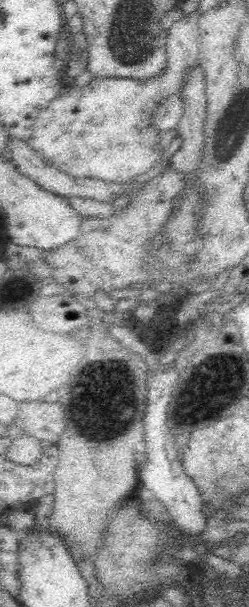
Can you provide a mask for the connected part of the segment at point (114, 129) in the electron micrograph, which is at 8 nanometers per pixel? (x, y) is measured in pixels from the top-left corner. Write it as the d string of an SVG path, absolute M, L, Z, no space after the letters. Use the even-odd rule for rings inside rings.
M197 16L178 20L166 36L166 67L148 79L94 77L81 86L69 83L37 114L29 146L45 162L75 179L131 183L159 167L164 153L160 148L163 132L154 126L153 114L165 98L183 90L187 70L198 64L198 36Z

